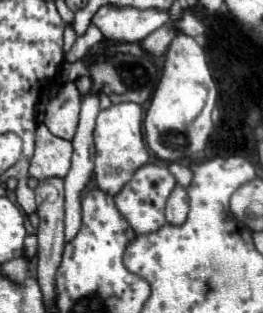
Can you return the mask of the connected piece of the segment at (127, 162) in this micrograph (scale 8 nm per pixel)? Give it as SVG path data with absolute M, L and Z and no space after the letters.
M118 103L98 113L96 129L94 129L94 145L96 145L96 185L98 189L118 195L122 185L130 181L138 167L148 161L148 149L142 139L142 109L134 103Z

